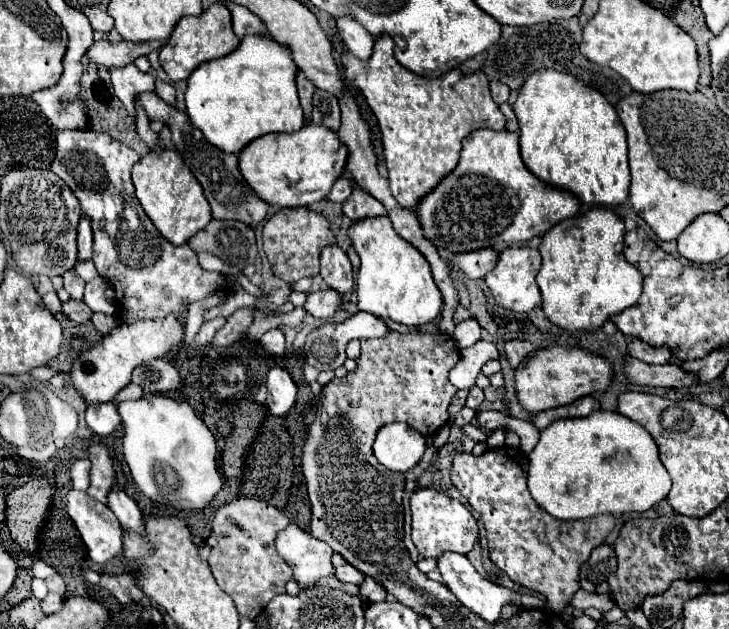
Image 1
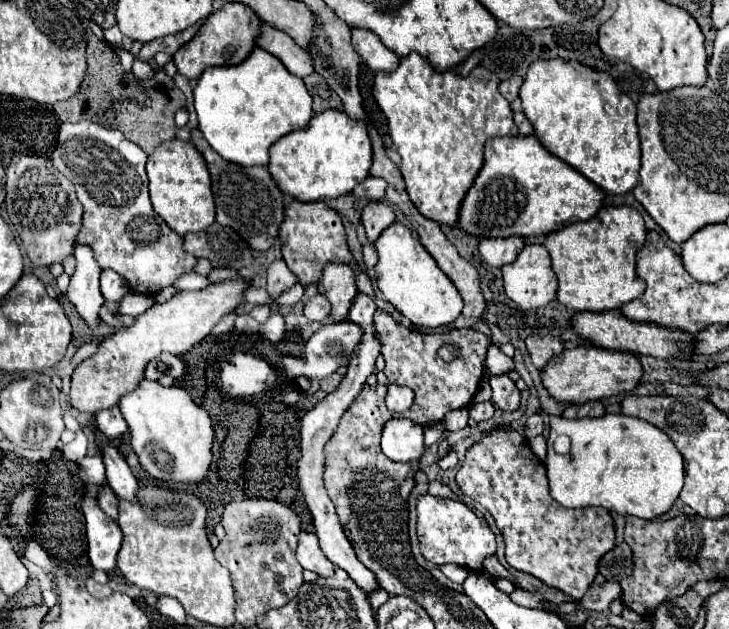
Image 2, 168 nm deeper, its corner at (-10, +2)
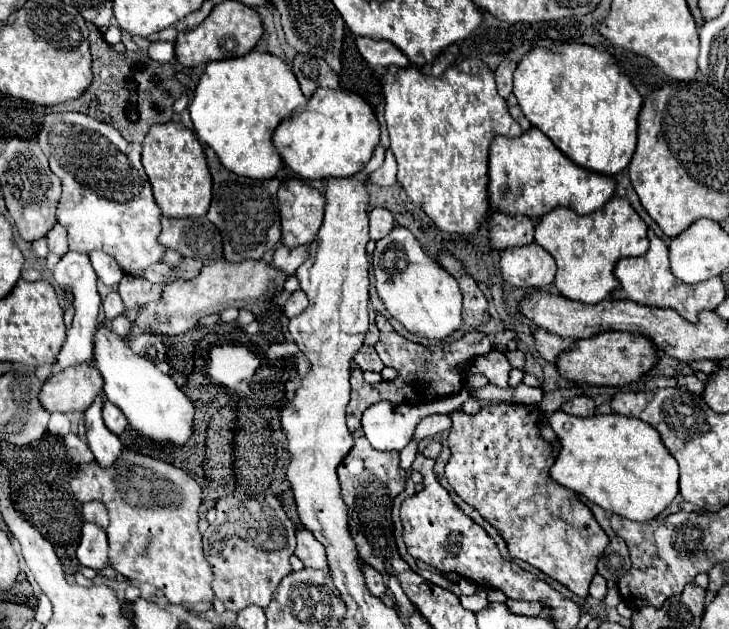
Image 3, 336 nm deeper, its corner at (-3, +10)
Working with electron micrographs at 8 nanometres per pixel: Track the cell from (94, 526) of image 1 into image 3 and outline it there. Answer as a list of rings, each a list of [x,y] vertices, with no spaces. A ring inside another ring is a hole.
[[[89,522],[83,524],[77,558],[83,566],[93,570],[103,570],[107,566],[107,534],[103,528],[91,526]]]

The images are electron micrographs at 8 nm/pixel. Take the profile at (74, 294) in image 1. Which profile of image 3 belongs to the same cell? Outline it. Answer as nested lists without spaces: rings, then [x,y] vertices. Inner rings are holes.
[[[55,224],[55,228],[47,234],[47,244],[49,244],[49,250],[57,256],[65,256],[67,254],[67,232]]]

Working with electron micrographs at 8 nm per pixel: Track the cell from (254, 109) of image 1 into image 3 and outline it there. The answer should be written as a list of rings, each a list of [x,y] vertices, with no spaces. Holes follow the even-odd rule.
[[[255,48],[241,58],[205,64],[189,112],[199,140],[215,150],[227,170],[263,180],[273,178],[283,168],[279,154],[271,146],[273,130],[305,102],[307,98],[301,94],[299,82],[285,60]]]

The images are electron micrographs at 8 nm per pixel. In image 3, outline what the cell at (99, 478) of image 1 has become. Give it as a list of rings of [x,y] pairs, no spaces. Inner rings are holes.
[[[87,502],[83,504],[83,516],[87,522],[93,522],[97,526],[101,526],[103,530],[109,524],[109,516],[107,516],[107,508],[101,502]]]

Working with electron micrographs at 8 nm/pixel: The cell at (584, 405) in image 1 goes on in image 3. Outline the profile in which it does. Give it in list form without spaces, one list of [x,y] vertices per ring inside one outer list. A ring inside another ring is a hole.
[[[573,396],[561,406],[563,412],[573,416],[593,416],[595,414],[595,402],[589,396]]]

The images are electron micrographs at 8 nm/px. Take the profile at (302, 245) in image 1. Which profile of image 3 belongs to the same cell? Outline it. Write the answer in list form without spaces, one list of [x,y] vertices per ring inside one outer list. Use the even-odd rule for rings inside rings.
[[[291,178],[279,188],[281,242],[287,248],[309,246],[319,232],[325,210],[325,196],[305,180]]]

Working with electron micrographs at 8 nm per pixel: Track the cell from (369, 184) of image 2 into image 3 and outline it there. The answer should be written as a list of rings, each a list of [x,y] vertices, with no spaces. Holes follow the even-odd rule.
[[[387,150],[387,156],[385,156],[385,162],[379,170],[371,172],[369,174],[369,180],[371,184],[377,184],[377,186],[391,186],[395,182],[395,174],[397,174],[397,162],[395,162],[395,156],[391,150]]]

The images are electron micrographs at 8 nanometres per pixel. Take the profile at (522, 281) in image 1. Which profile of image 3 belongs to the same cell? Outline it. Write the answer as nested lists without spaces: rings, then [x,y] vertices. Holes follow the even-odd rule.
[[[537,242],[501,252],[501,276],[515,288],[543,288],[555,278],[555,260]]]

